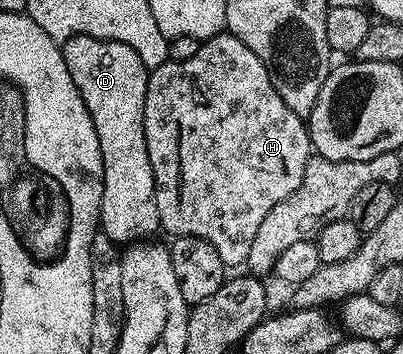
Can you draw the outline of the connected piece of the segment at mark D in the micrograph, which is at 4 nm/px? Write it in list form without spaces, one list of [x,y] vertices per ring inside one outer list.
[[[78,34],[61,43],[68,72],[92,116],[102,157],[102,203],[98,205],[100,230],[115,244],[137,244],[159,233],[158,209],[154,203],[154,177],[142,121],[148,71],[128,48],[103,38]]]

